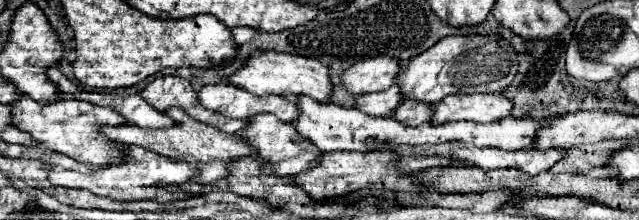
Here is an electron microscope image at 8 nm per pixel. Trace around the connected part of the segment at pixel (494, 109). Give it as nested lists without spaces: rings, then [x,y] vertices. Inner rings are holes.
[[[502,93],[492,95],[448,95],[444,101],[434,105],[432,125],[450,123],[450,121],[474,121],[474,123],[492,123],[504,117],[510,117],[512,101]]]

